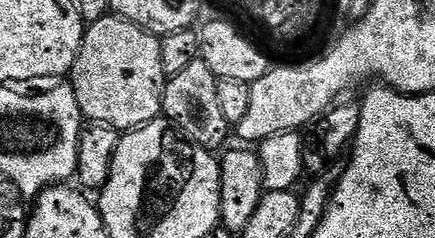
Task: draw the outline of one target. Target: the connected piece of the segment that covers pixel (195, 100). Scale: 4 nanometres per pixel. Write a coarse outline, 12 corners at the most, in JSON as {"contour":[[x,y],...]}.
{"contour":[[202,60],[165,80],[163,116],[220,151],[230,126]]}

